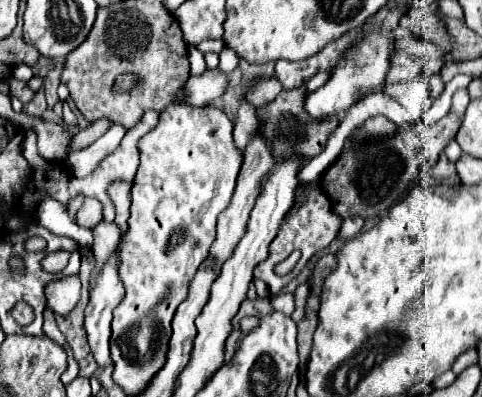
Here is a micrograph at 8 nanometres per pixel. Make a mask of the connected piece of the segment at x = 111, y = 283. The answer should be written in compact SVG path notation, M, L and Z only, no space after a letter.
M119 246L109 256L105 266L95 278L95 286L89 294L89 302L85 306L85 330L89 338L89 346L95 354L99 366L111 364L109 356L109 336L111 336L111 314L123 300L123 282L119 280Z

